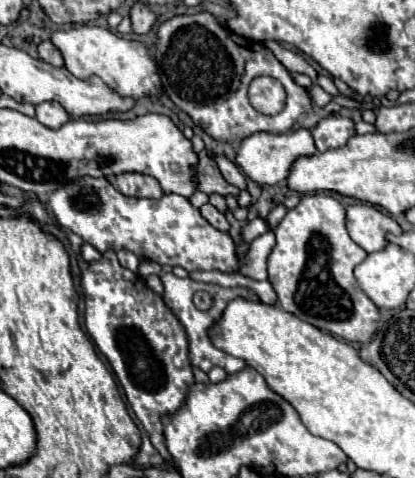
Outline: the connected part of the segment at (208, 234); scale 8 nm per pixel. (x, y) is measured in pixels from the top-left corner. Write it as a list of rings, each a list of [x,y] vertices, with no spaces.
[[[77,178],[73,182],[67,182],[65,186],[59,186],[53,190],[53,194],[47,196],[47,204],[57,220],[59,226],[79,234],[83,242],[91,244],[99,252],[105,250],[131,250],[137,254],[139,260],[153,260],[159,264],[169,266],[183,266],[187,272],[193,270],[221,270],[221,272],[239,272],[241,262],[235,254],[235,242],[227,232],[215,230],[197,208],[191,206],[191,202],[179,194],[163,194],[159,200],[147,200],[147,198],[129,198],[123,196],[107,178]]]

